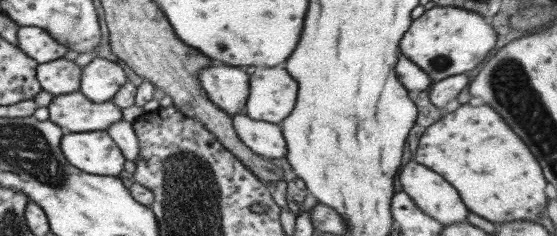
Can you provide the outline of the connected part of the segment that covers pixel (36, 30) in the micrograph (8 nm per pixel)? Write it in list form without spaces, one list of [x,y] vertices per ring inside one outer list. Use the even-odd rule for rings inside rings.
[[[20,27],[17,38],[18,47],[39,64],[64,58],[69,50],[66,45],[52,38],[48,30],[41,27]]]

